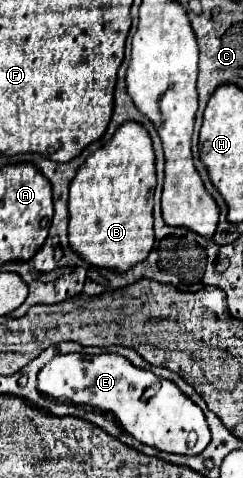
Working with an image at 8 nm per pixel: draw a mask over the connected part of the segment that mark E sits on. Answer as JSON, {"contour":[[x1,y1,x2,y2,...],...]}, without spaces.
{"contour":[[57,354,43,366,37,382,37,388,51,398,65,398,73,404,85,404,99,408,101,412,111,412,123,430,141,444,161,448,171,454,197,456,211,442,207,420,195,402,191,402,173,382,133,366,119,354]]}

